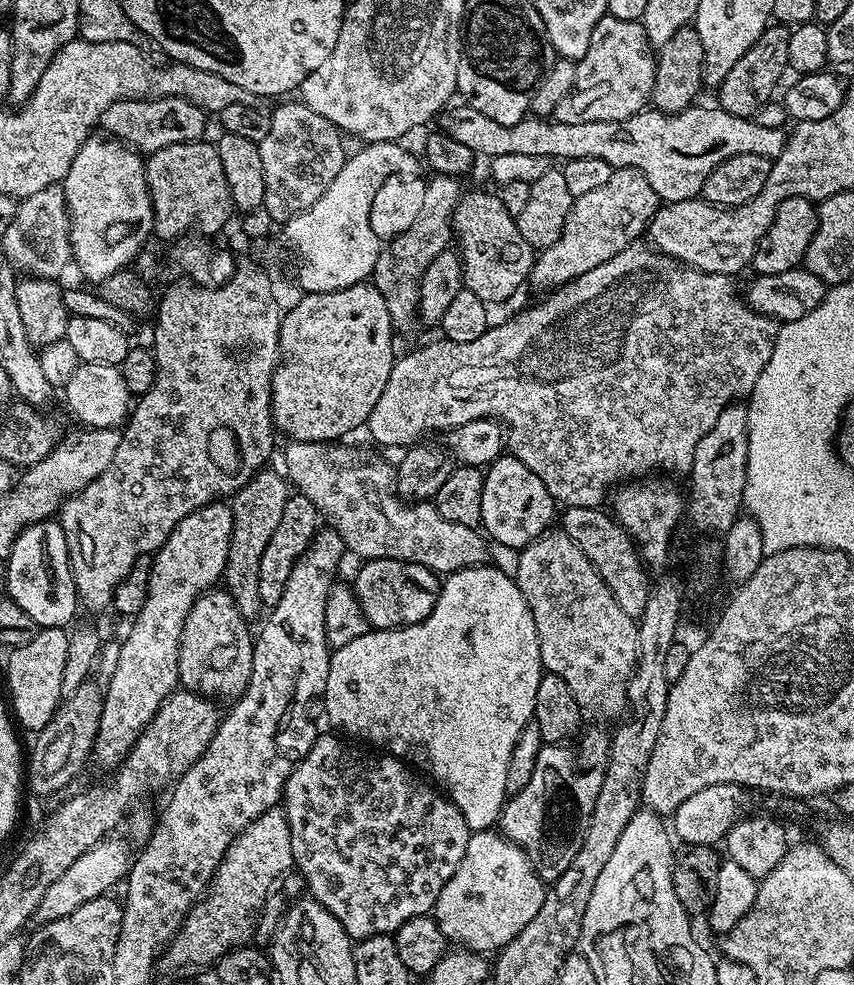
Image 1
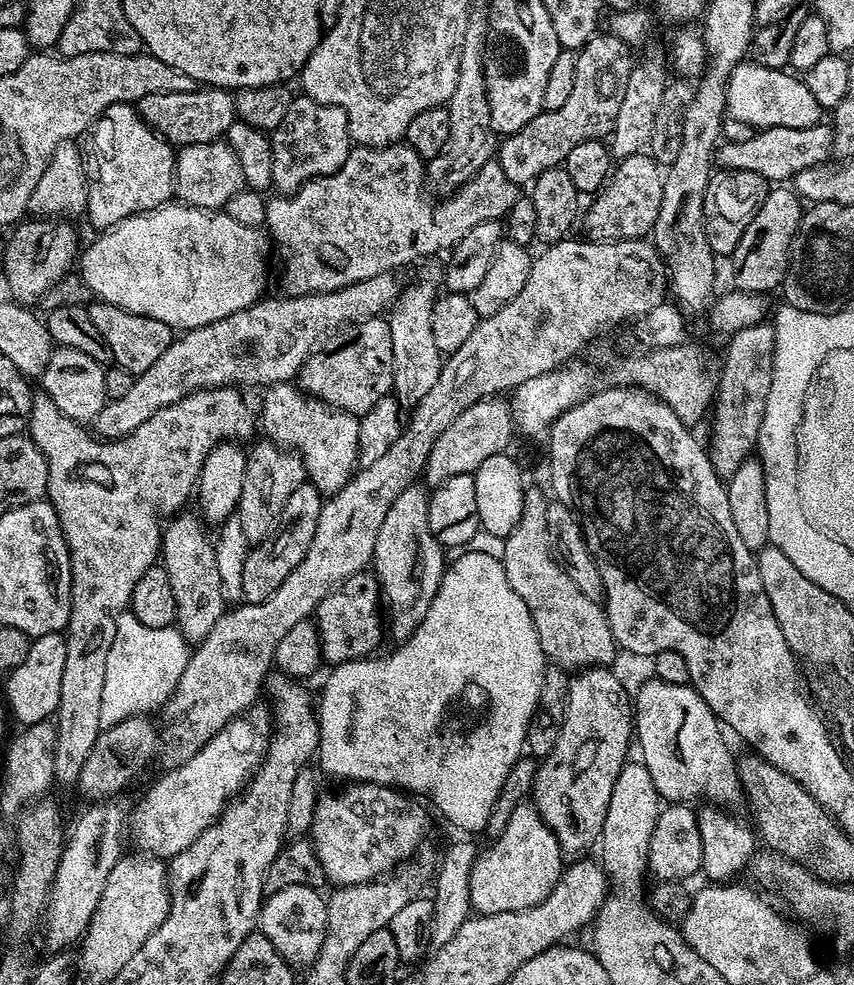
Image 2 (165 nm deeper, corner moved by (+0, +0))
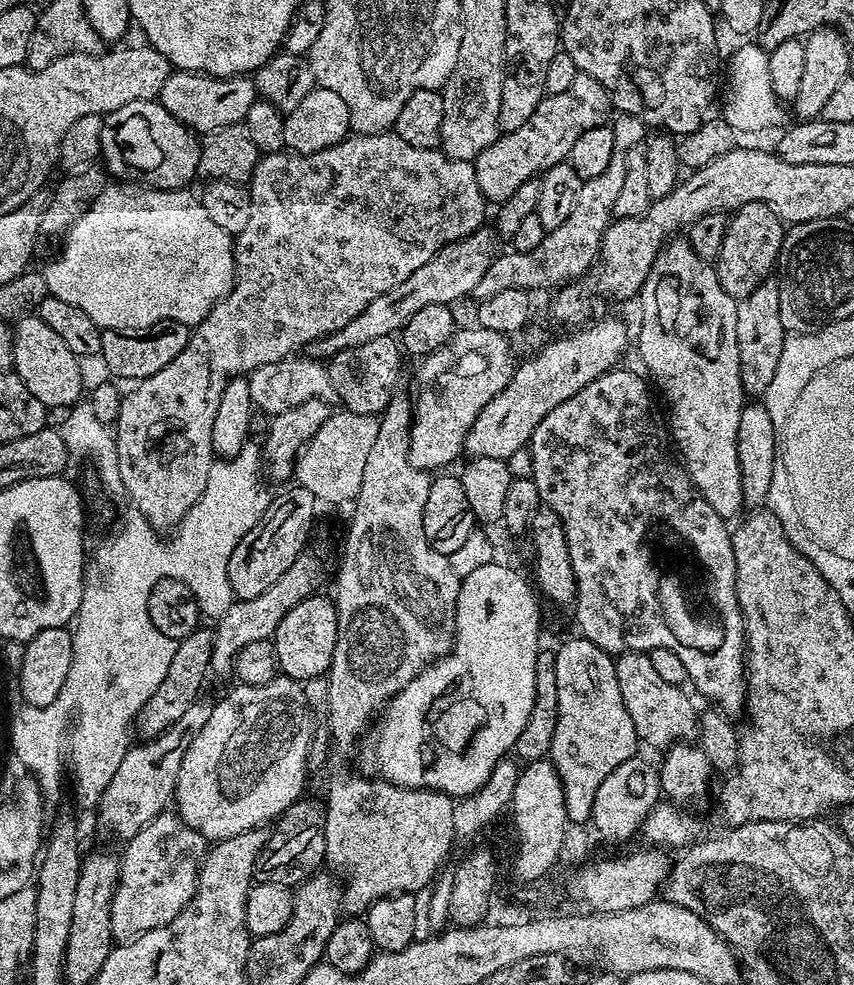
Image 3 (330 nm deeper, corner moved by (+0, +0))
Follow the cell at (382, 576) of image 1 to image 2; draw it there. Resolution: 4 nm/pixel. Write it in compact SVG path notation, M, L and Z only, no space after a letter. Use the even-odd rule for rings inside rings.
M365 570L346 578L316 608L314 623L320 629L320 655L329 665L371 657L380 644L382 632L382 597L379 583L371 571Z

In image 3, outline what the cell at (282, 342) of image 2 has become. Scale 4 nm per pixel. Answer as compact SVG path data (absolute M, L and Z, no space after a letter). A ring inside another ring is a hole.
M481 226L477 232L471 232L466 238L448 244L432 256L430 262L426 262L426 266L418 266L418 270L414 270L414 274L410 274L406 282L371 300L366 310L362 310L362 314L354 318L354 322L346 322L346 326L342 326L340 332L315 340L310 345L311 355L316 358L331 358L342 350L362 346L373 338L392 336L399 333L410 318L410 314L418 314L418 310L426 306L439 304L452 306L455 305L455 300L460 300L463 296L471 297L478 282L482 282L482 274L486 274L486 270L498 255L496 240L498 241L497 233L491 227Z

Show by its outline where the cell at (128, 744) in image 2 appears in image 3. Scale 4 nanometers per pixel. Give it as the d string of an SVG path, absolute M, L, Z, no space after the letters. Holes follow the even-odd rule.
M201 626L191 632L186 638L182 638L176 645L174 658L170 658L170 670L166 670L166 678L162 678L162 686L154 690L154 694L142 706L142 710L136 715L134 728L140 732L145 741L150 741L162 735L168 727L174 726L178 718L190 709L190 706L201 699L200 691L204 688L204 679L210 676L212 667L212 651L214 650L213 629Z

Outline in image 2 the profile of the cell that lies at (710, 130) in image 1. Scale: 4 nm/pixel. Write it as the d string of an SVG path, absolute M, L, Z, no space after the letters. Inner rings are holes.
M821 122L805 128L765 128L757 130L747 142L721 143L718 164L720 168L754 170L770 182L788 182L802 170L821 167L832 153L832 129Z

